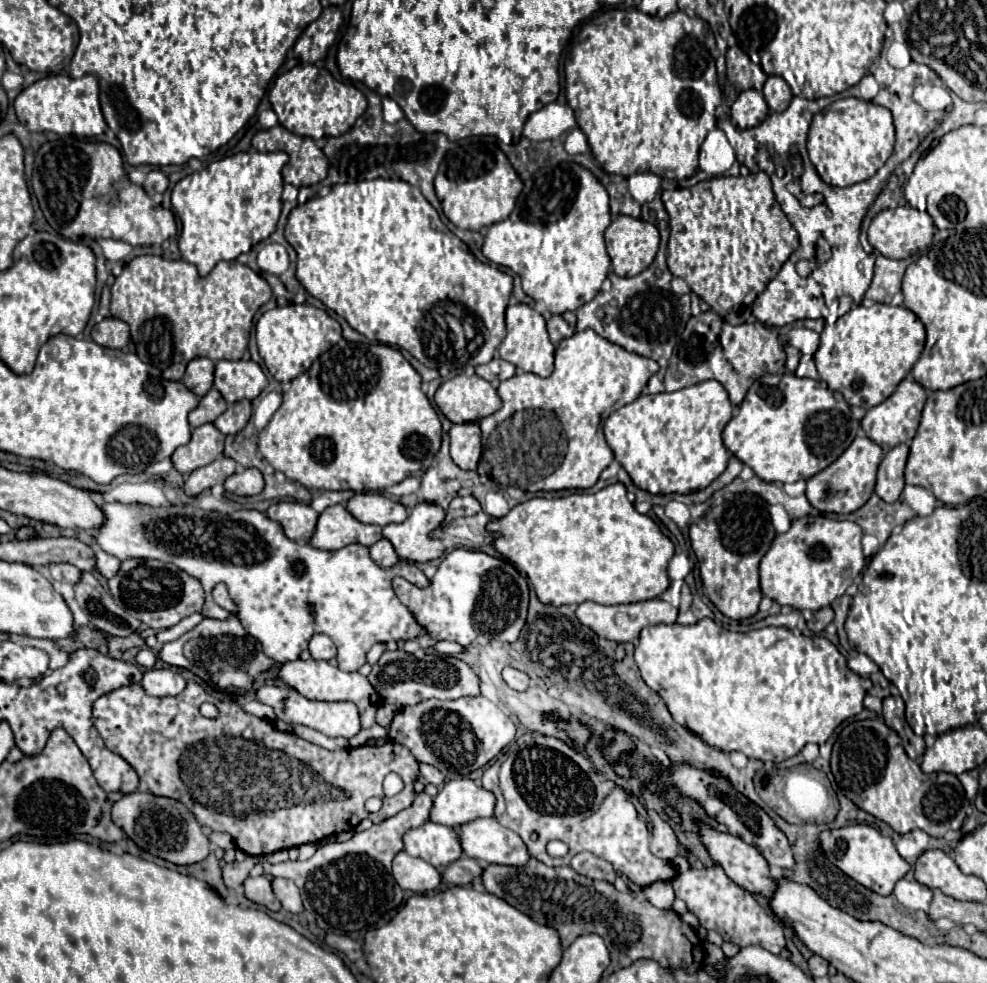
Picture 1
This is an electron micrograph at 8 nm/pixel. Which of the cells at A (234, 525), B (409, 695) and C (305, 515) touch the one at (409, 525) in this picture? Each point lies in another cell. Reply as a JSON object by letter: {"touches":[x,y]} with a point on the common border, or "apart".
{"A":{"touches":[408,560]},"B":"apart","C":"apart"}

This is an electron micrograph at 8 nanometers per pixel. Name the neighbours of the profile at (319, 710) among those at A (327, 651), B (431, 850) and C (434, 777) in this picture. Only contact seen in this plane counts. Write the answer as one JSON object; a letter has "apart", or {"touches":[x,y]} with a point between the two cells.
{"A":"apart","B":"apart","C":"apart"}

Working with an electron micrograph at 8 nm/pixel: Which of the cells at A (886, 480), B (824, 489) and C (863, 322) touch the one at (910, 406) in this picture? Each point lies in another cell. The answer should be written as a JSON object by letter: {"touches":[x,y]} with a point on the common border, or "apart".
{"A":{"touches":[895,446]},"B":{"touches":[875,442]},"C":{"touches":[890,394]}}

